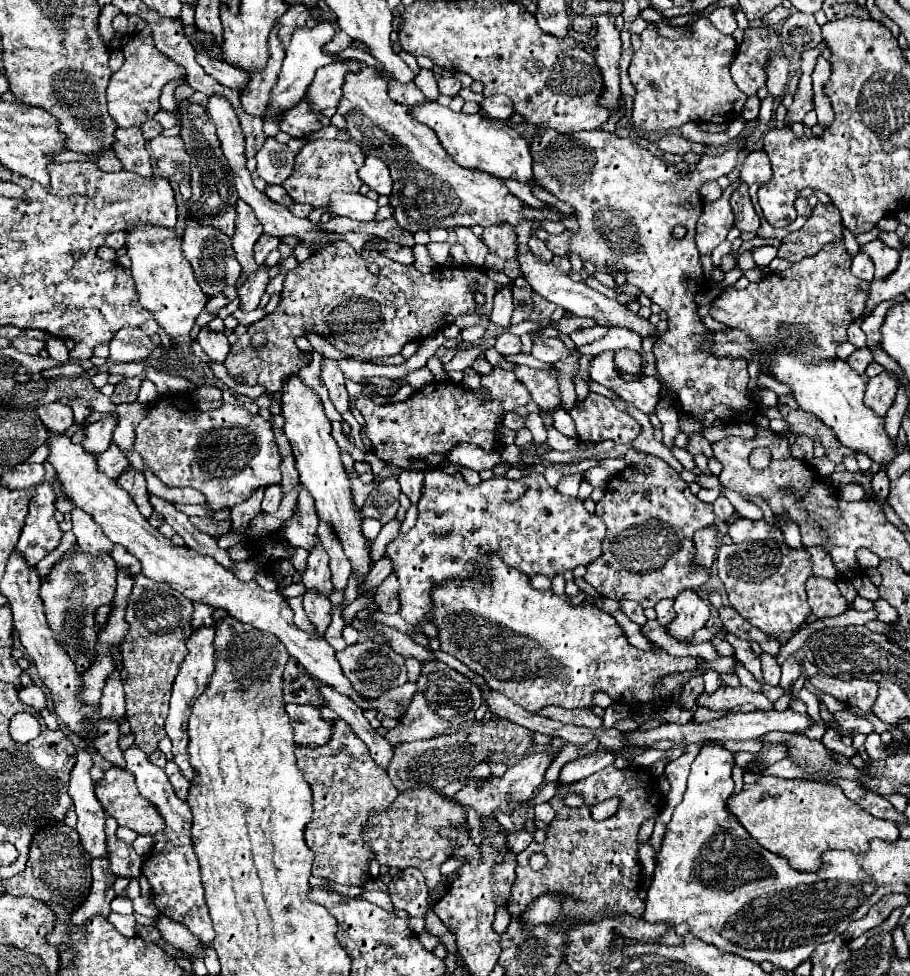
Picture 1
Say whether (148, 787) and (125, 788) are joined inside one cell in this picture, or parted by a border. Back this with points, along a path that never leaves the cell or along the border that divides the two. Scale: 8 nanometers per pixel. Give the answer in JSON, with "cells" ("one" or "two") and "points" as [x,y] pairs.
{"cells":"two","points":[[124,768],[134,775],[135,785],[139,793],[149,803],[152,803],[152,806],[155,806],[159,815],[163,816],[164,829],[153,836]]}

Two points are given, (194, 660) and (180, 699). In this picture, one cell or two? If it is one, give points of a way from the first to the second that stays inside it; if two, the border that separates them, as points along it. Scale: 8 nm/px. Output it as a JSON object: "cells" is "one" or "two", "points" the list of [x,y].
{"cells":"one","points":[[178,696]]}

